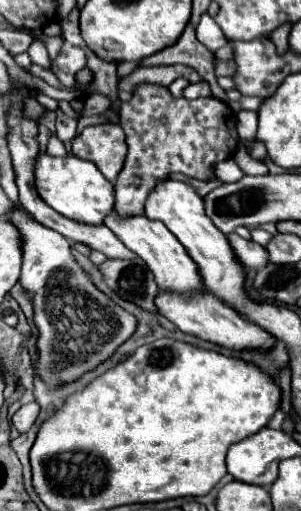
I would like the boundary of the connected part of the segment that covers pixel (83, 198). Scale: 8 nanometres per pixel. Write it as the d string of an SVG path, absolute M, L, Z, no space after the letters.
M40 154L36 160L36 188L50 208L76 222L94 226L104 224L104 218L114 208L114 184L108 182L92 162L76 160L74 156L52 158L48 154Z

